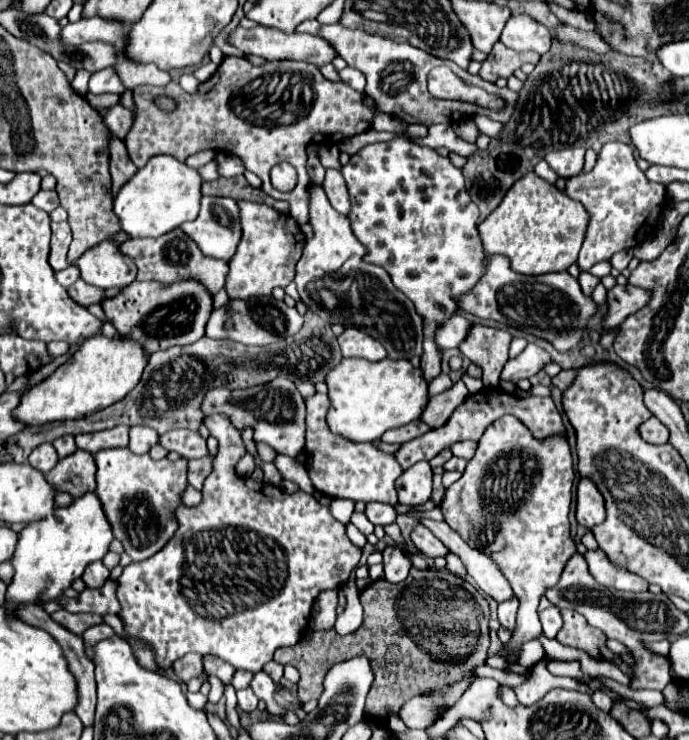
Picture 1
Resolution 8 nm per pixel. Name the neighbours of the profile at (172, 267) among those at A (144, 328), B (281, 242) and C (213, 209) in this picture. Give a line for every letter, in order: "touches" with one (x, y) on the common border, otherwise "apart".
A: touches (178, 281)
B: touches (226, 276)
C: touches (200, 249)

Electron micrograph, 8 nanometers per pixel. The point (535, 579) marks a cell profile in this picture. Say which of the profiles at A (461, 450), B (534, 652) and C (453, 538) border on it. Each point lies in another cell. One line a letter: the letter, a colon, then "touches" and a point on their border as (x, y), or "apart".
A: touches (474, 452)
B: touches (525, 641)
C: touches (484, 553)

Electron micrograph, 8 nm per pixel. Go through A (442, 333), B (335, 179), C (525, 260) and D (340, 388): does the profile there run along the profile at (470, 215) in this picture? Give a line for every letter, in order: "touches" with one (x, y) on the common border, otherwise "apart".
A: touches (437, 327)
B: touches (347, 192)
C: touches (480, 240)
D: touches (422, 376)

